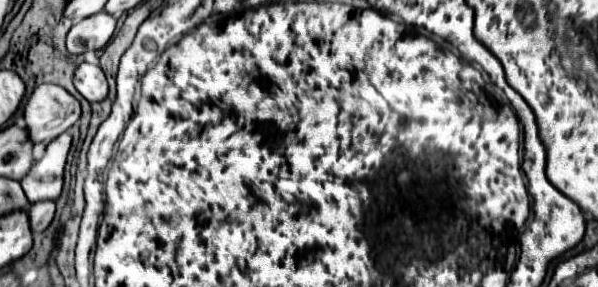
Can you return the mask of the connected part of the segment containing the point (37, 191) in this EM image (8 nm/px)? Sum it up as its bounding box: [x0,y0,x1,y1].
[21,132,71,204]

